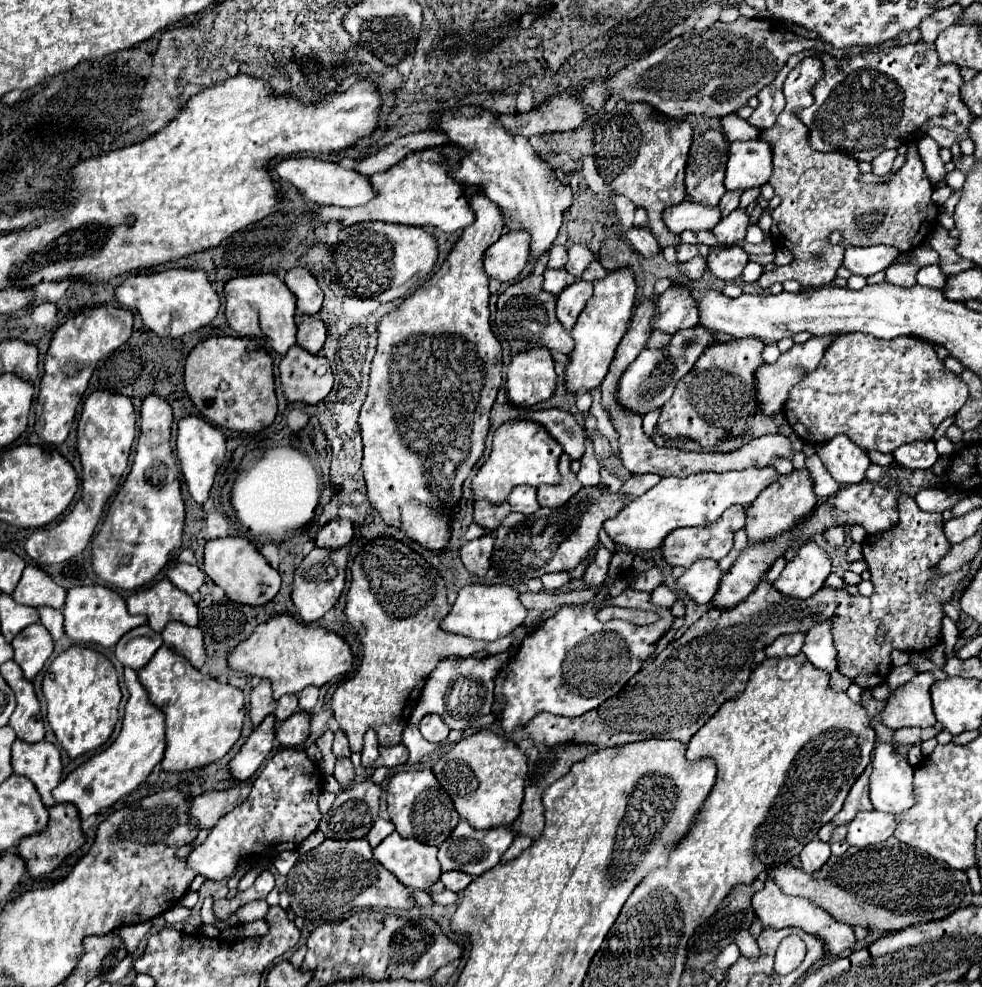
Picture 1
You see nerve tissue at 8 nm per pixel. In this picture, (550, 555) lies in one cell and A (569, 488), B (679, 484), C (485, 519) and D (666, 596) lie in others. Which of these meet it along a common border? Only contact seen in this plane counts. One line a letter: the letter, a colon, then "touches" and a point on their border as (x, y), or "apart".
A: touches (562, 505)
B: touches (617, 513)
C: touches (501, 522)
D: apart

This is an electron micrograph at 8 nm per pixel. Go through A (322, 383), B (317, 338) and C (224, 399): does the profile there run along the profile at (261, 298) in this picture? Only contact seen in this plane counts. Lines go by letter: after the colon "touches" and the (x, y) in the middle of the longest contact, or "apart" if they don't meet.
A: touches (288, 349)
B: touches (296, 329)
C: touches (245, 337)

